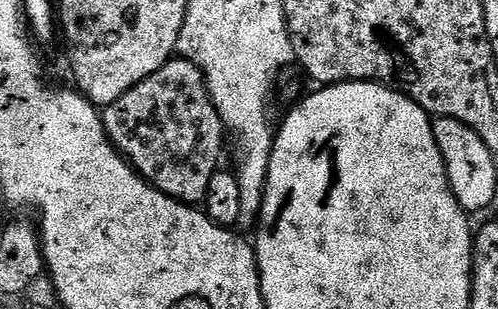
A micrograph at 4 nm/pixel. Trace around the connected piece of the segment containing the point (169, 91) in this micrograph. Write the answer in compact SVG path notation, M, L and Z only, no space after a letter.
M183 58L167 60L162 67L154 70L150 78L138 82L118 102L103 109L104 129L116 151L132 165L142 179L153 184L162 194L173 196L183 204L203 205L210 178L221 167L220 151L226 148L226 129L214 102L208 93L204 76L194 62Z

